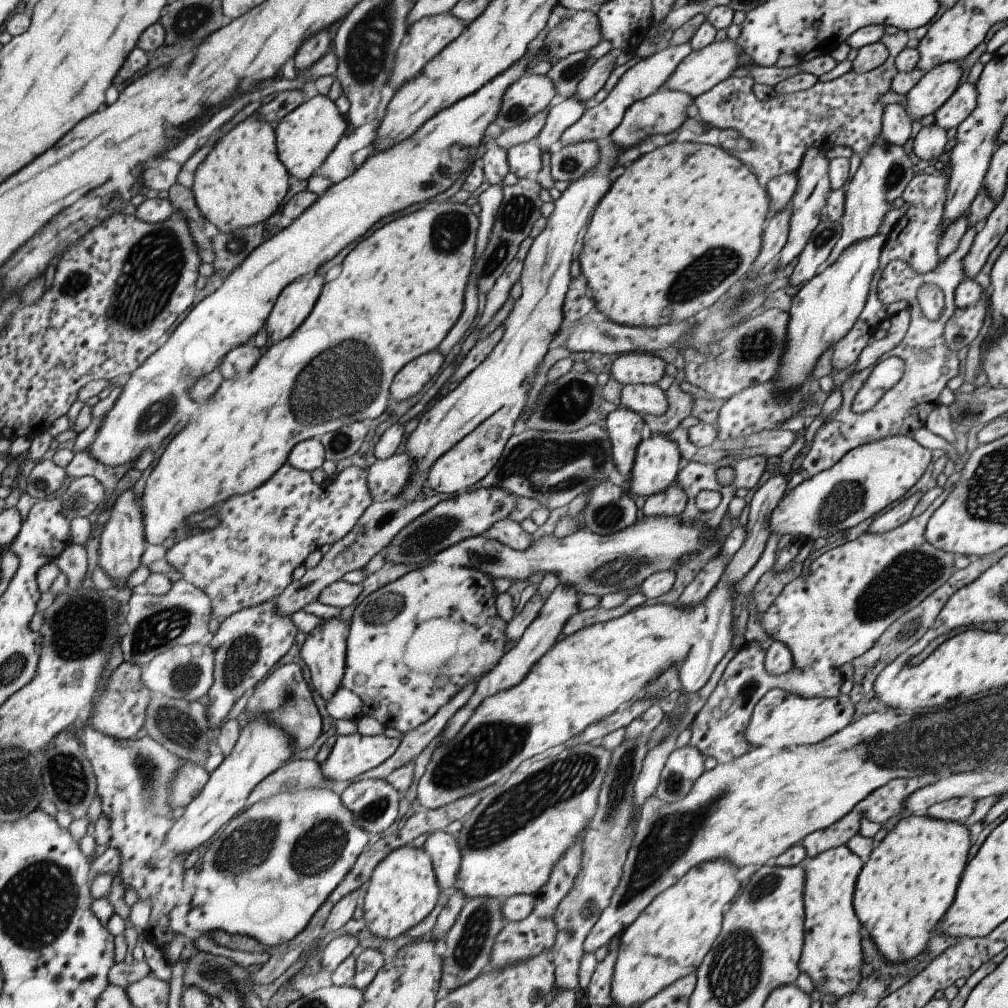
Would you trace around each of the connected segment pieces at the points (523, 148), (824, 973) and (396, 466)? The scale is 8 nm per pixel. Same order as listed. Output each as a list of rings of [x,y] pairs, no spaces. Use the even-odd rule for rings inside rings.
[[[535,140],[521,143],[506,150],[506,160],[509,173],[518,179],[524,179],[530,172],[541,169],[541,150]]]
[[[841,845],[824,850],[813,858],[805,856],[801,864],[805,872],[805,919],[797,968],[810,977],[815,996],[831,994],[835,998],[841,998],[851,994],[863,978],[861,969],[864,963],[859,934],[861,924],[852,906],[852,886],[856,883],[863,863],[846,845]]]
[[[407,452],[391,455],[385,460],[377,459],[367,468],[367,488],[373,503],[395,499],[403,486],[411,482],[413,460]]]

